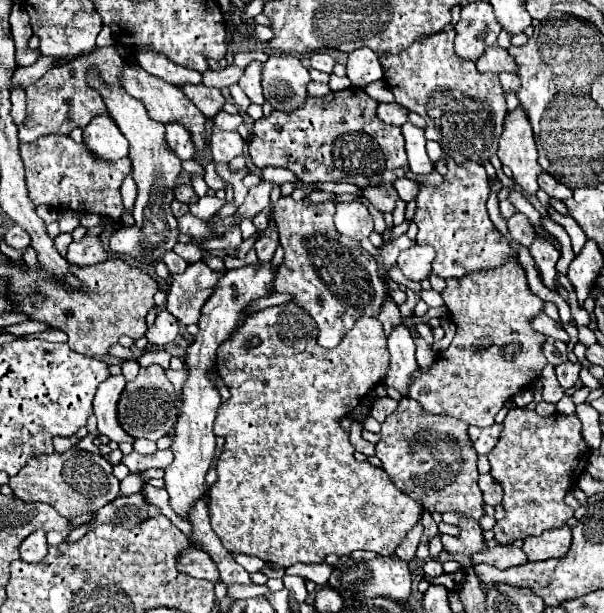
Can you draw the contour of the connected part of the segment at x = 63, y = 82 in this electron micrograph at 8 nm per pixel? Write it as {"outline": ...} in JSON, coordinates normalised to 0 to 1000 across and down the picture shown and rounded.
{"outline":[[[167,77],[157,80],[151,90],[94,106],[94,113],[84,113],[81,119],[75,119],[75,126],[68,126],[65,132],[51,135],[41,152],[45,152],[45,191],[38,197],[38,204],[31,204],[31,230],[35,233],[51,233],[61,230],[71,220],[81,217],[118,217],[118,210],[124,207],[141,207],[161,184],[177,184],[174,168],[167,165],[167,155],[157,145],[147,145],[147,139],[141,139],[141,113],[154,113],[154,106],[161,106],[161,113],[167,113],[167,119],[174,119],[174,126],[180,126],[180,132],[194,132],[197,135],[197,119],[200,119],[200,106],[204,96],[194,90],[190,77]]]}

